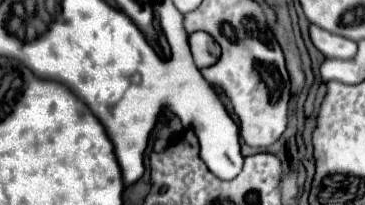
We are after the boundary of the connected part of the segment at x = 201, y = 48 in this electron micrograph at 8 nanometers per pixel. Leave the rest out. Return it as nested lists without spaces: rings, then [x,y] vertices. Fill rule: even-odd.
[[[205,31],[191,33],[189,35],[189,45],[191,45],[191,53],[193,53],[193,59],[195,59],[195,65],[199,69],[215,65],[219,55],[221,55],[221,49],[219,49],[217,41]]]

